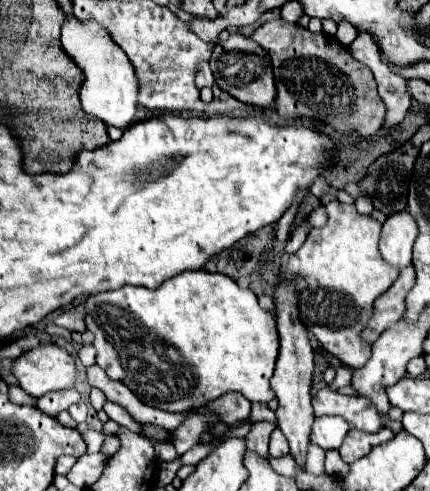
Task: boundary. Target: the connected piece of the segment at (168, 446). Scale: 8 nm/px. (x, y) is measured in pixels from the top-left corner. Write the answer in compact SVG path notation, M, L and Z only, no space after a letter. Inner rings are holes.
M151 440L151 442L154 446L156 457L160 461L172 461L179 457L173 444L170 442L156 442L153 440Z

